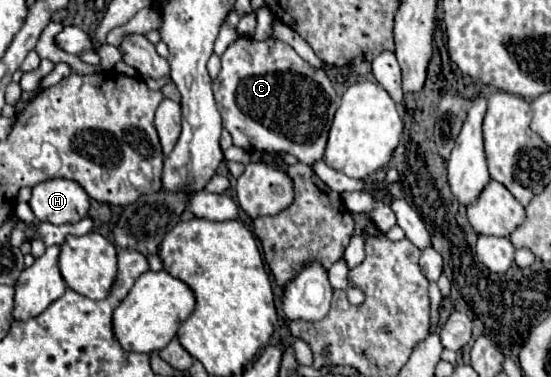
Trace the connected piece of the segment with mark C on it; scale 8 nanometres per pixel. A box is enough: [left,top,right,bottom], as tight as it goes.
[213,37,337,165]

